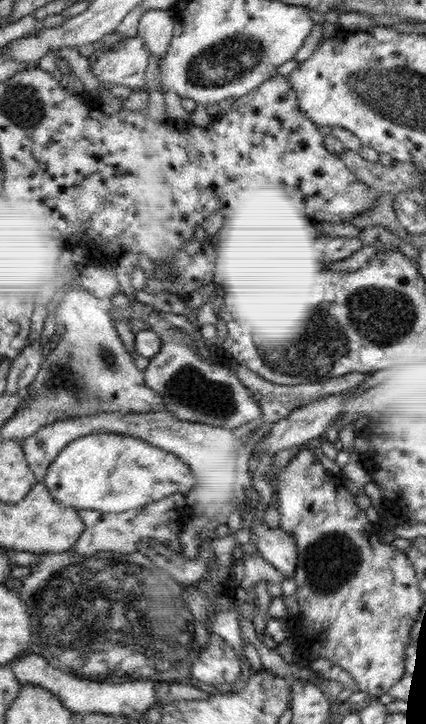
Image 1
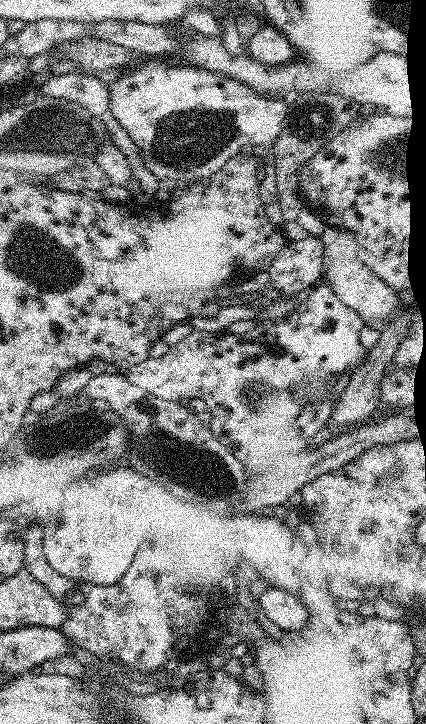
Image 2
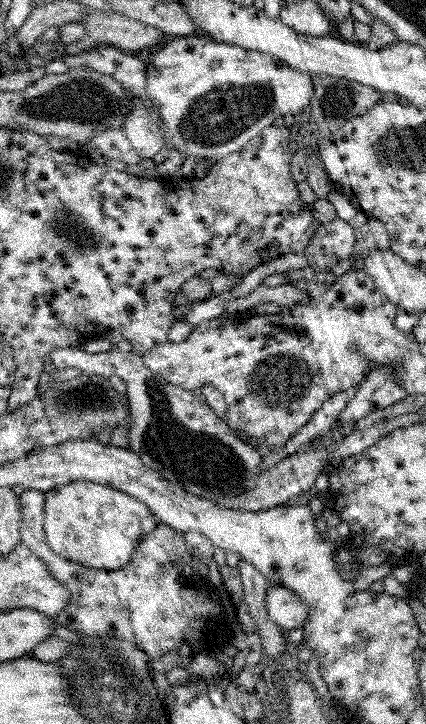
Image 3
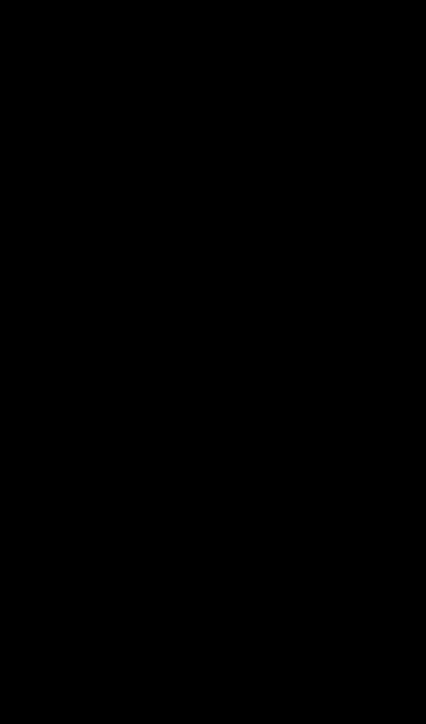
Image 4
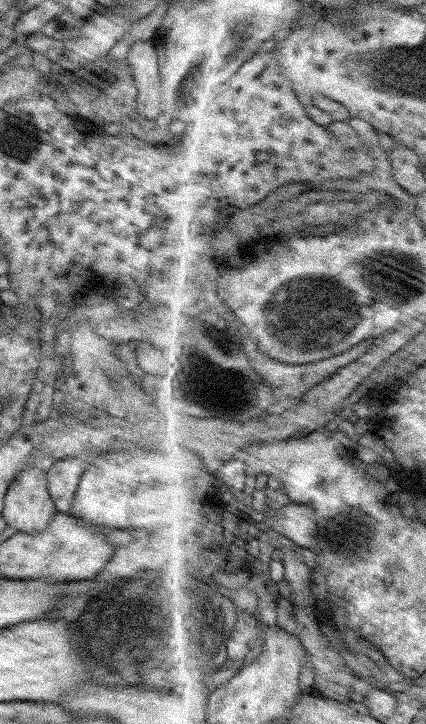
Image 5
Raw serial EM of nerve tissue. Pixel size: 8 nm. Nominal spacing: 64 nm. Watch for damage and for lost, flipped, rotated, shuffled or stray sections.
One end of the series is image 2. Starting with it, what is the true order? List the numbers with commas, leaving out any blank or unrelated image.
2, 3, 5, 1

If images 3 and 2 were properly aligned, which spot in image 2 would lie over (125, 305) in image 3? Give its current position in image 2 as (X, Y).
(103, 332)

